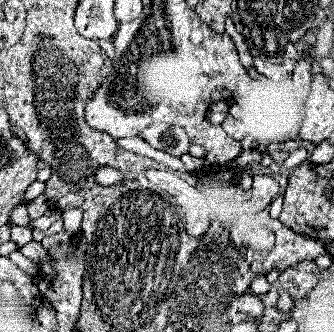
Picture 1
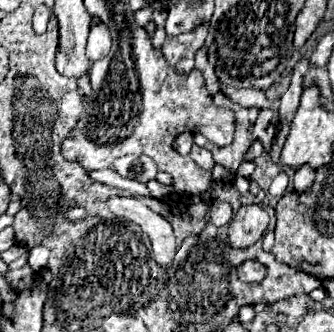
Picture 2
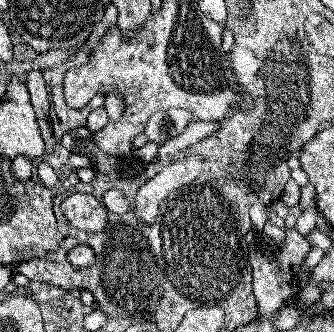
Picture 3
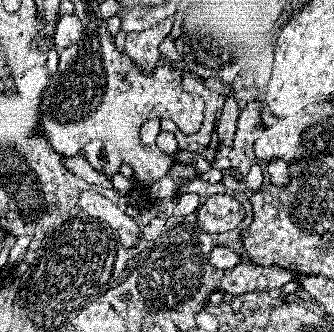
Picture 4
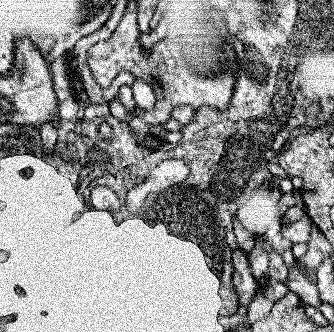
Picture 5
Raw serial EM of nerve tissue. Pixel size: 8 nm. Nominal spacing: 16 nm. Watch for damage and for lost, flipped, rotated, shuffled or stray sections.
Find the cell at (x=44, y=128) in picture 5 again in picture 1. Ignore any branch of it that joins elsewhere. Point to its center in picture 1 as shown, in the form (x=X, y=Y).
(x=323, y=152)

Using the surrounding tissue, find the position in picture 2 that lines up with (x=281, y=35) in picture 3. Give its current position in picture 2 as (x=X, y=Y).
(x=32, y=70)

